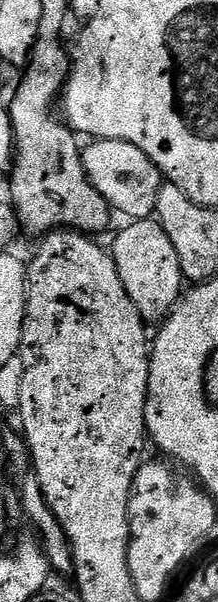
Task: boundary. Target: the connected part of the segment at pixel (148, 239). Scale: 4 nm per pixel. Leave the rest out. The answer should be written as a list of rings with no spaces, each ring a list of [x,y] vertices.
[[[133,219],[126,225],[129,226],[111,244],[113,262],[123,279],[127,295],[131,295],[131,303],[135,303],[141,316],[149,323],[160,322],[168,318],[183,293],[179,255],[175,255],[175,247],[171,239],[167,239],[167,231],[163,231],[156,220]]]

